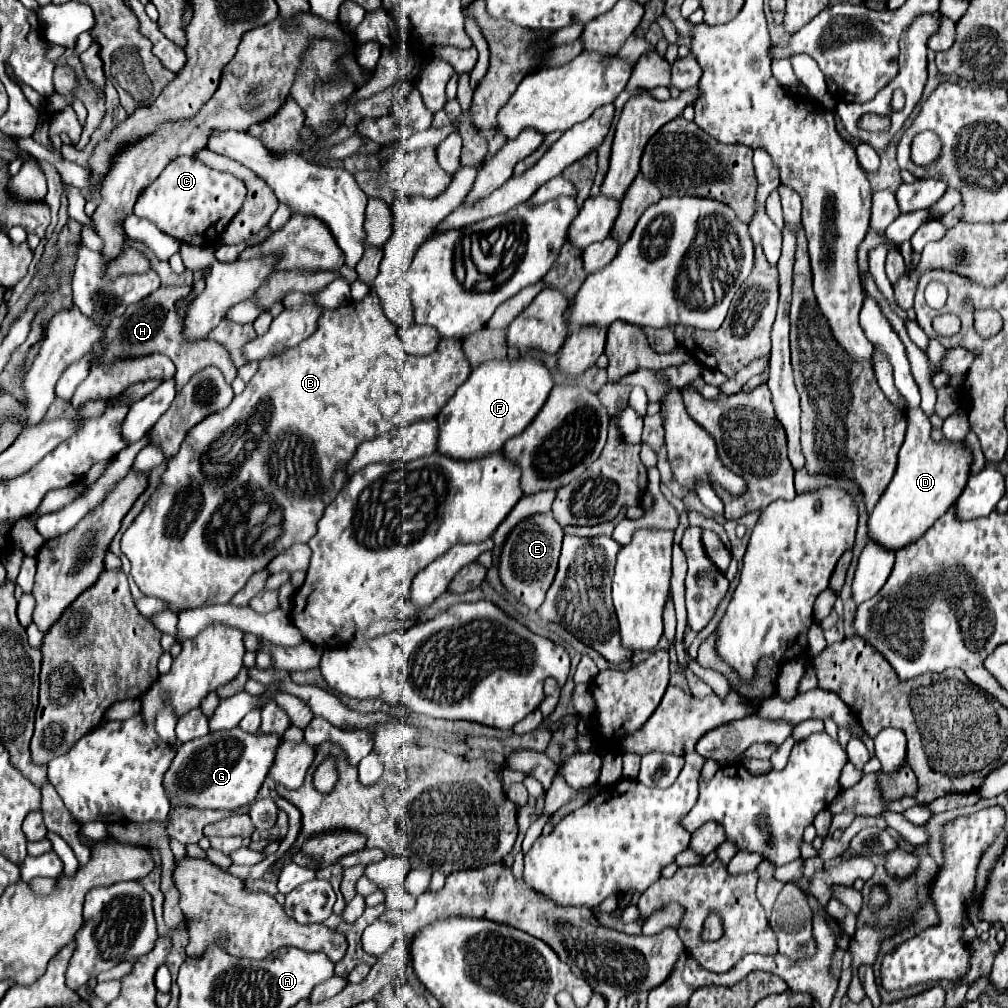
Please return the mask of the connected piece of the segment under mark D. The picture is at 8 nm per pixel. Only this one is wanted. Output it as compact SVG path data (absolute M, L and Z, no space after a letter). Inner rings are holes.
M909 408L907 416L909 428L899 450L895 476L869 518L869 538L877 540L889 550L899 550L901 546L921 538L933 526L933 522L957 502L969 480L973 464L973 454L965 442L931 440L931 422L921 408Z

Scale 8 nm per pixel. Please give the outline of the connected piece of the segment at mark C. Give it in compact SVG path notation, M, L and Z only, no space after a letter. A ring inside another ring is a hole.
M197 158L173 160L155 182L151 182L139 196L133 206L133 214L147 218L161 232L173 236L179 242L207 246L215 244L221 238L221 232L241 210L247 188L229 172L219 172L207 168Z

